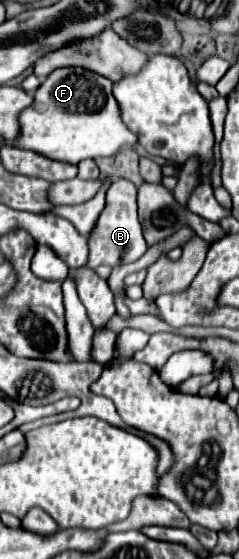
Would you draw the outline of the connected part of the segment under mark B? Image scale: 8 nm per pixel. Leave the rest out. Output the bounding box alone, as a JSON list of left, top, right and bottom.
[87,179,147,269]

